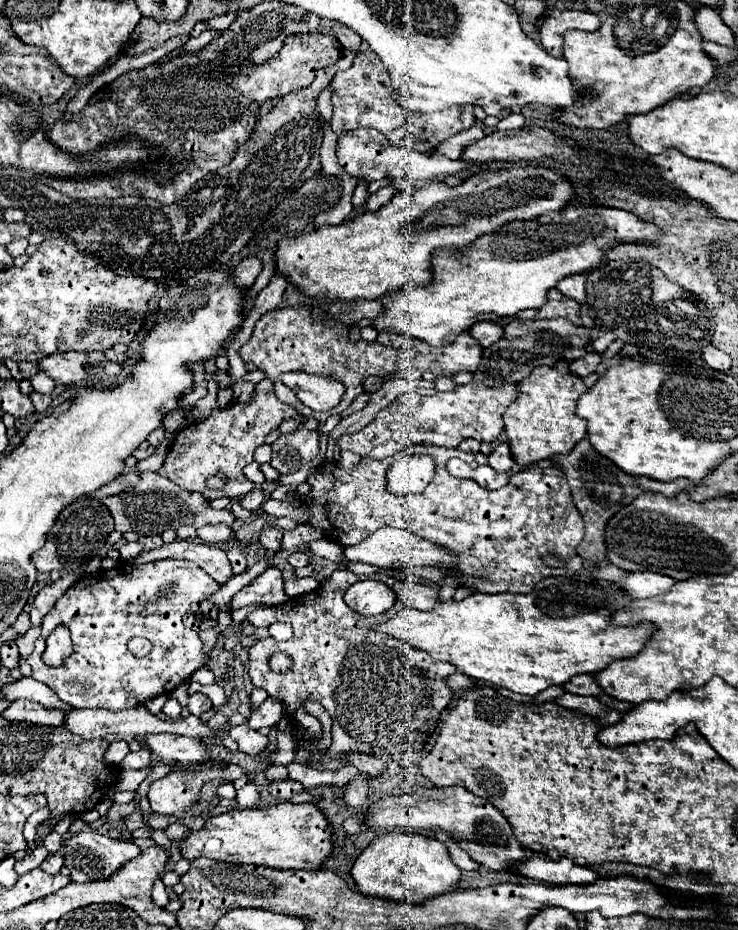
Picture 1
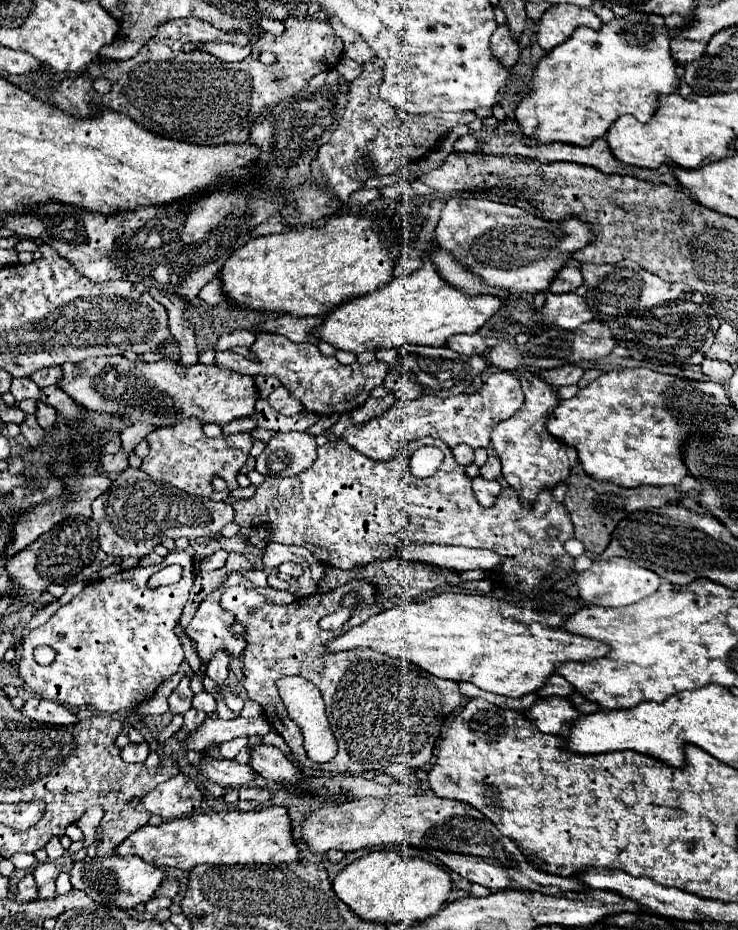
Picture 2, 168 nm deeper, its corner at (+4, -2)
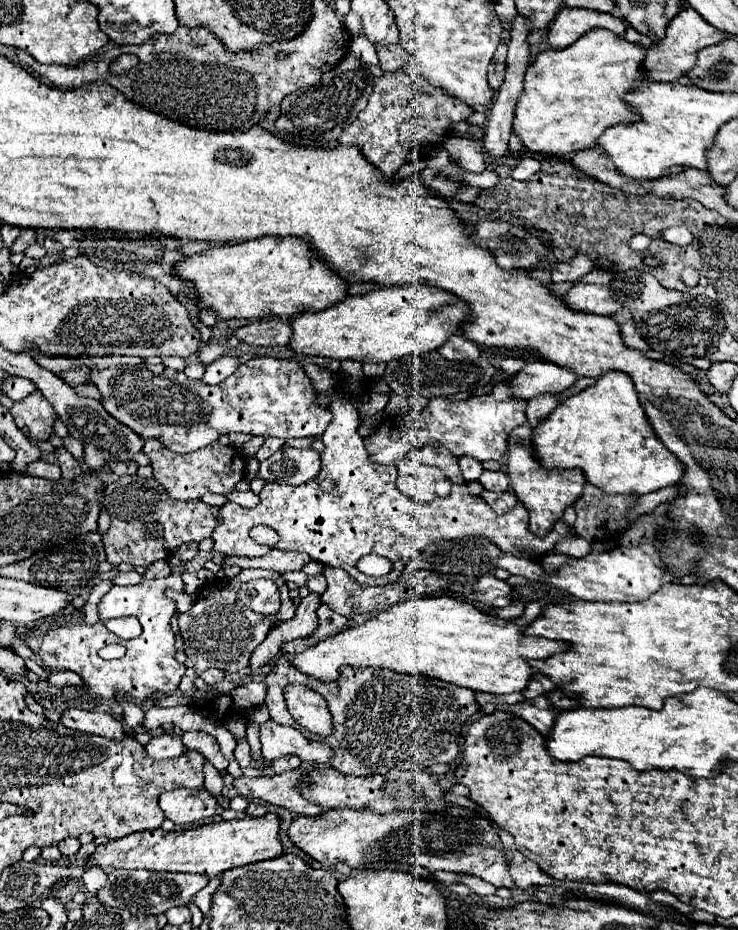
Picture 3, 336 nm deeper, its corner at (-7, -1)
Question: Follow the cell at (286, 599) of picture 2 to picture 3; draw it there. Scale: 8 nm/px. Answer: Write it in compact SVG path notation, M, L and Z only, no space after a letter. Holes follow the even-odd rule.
M256 569L241 570L237 577L233 579L215 579L203 585L197 601L193 603L193 607L179 615L179 631L185 643L185 667L187 673L183 675L181 683L179 683L179 691L185 695L193 695L193 679L199 677L205 669L221 669L225 673L235 673L235 671L243 671L249 667L249 657L253 653L253 649L267 637L269 629L281 621L289 621L295 615L295 603L289 597L289 589L283 577L273 575L275 571L266 569L257 569L258 578L277 579L279 591L281 591L281 609L279 613L275 613L275 617L259 617L257 613L246 609L243 613L235 613L235 601L237 593L241 586L249 581L256 579ZM268 573L268 577L265 577Z

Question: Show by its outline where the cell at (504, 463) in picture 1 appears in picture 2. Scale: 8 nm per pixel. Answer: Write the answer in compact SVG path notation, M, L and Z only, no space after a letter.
M488 456L488 462L480 468L480 476L488 478L488 480L496 480L502 476L502 466L500 466L500 458L496 456Z

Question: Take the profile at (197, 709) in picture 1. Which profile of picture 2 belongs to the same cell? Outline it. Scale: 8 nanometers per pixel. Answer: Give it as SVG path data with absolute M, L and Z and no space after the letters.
M190 708L190 710L184 714L184 726L182 726L182 732L180 732L180 734L174 734L174 738L176 738L176 740L184 740L186 734L192 732L196 726L200 726L204 720L206 720L206 712L196 710L196 708Z

